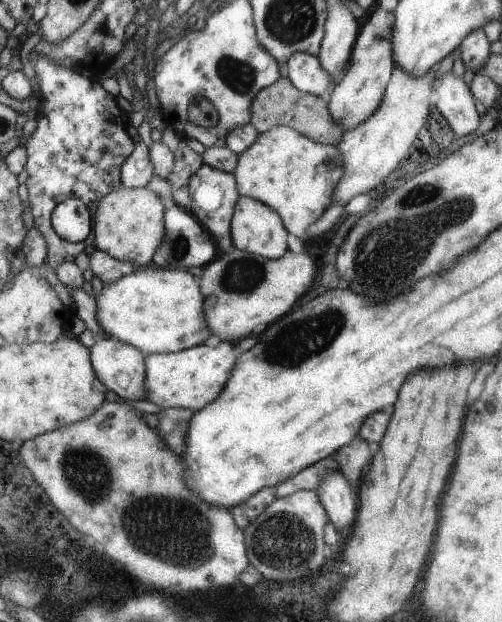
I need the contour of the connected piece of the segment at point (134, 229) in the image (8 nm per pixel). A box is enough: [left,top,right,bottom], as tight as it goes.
[94,187,166,269]

